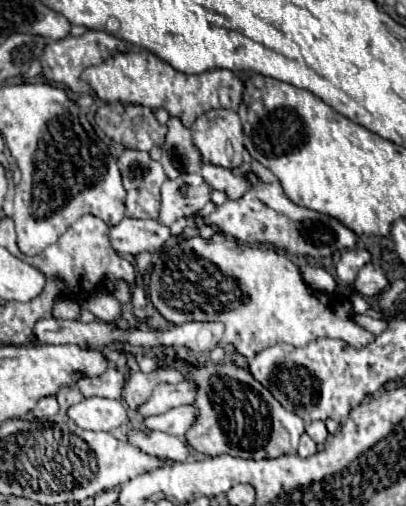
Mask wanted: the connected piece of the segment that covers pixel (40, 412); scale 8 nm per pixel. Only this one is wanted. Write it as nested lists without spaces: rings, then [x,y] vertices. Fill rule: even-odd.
[[[51,396],[51,398],[41,398],[41,400],[37,402],[37,406],[33,408],[33,416],[39,418],[39,420],[47,420],[47,418],[55,416],[57,412],[59,412],[59,404],[57,404],[55,396]]]

